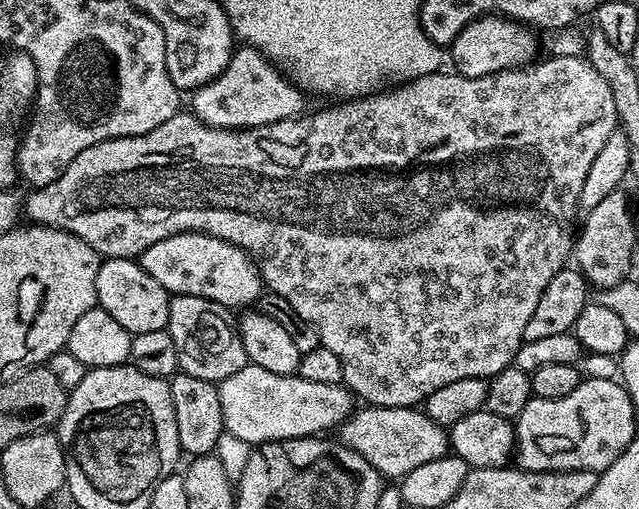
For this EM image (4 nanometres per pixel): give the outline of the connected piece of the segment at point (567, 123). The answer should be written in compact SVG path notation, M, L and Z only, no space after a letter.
M545 56L545 59L543 58L524 68L501 70L498 74L475 76L474 78L464 78L462 74L456 72L450 72L450 74L445 74L446 72L422 74L420 78L398 85L401 86L398 90L389 90L386 94L373 92L368 96L361 96L356 100L345 100L337 104L341 106L331 106L327 110L319 110L315 114L306 112L299 118L279 120L278 122L272 122L269 126L224 130L221 126L208 126L206 122L200 122L191 112L179 112L175 116L171 116L171 120L167 120L167 124L159 124L159 128L151 128L151 132L139 136L123 136L122 138L103 140L99 144L85 149L84 152L79 152L79 156L75 156L75 160L71 160L71 164L67 164L67 168L61 173L59 180L55 180L46 186L36 187L32 191L33 195L24 199L23 214L24 217L29 217L28 221L30 223L39 226L54 226L79 236L79 240L91 244L91 248L95 248L95 252L101 255L102 259L136 259L151 244L155 244L172 234L187 234L190 232L210 234L219 240L235 244L245 251L251 261L257 265L262 283L272 293L283 296L283 300L287 300L287 304L291 304L291 308L295 308L295 312L299 312L299 316L303 316L303 320L307 320L315 328L321 345L331 348L331 352L335 352L335 356L339 356L339 364L343 364L343 383L353 391L362 403L370 406L416 407L418 404L424 403L425 399L431 396L437 388L446 387L447 384L454 383L455 380L462 380L467 377L488 380L494 374L503 372L503 368L514 365L517 350L521 347L521 343L525 341L523 328L527 328L527 320L531 320L531 315L535 313L535 308L539 305L539 296L543 296L543 288L547 288L547 284L551 280L551 276L555 276L555 272L566 269L568 262L565 261L568 258L570 261L571 255L574 253L575 223L579 218L577 201L579 200L579 192L583 192L583 180L587 180L587 171L590 170L591 163L595 160L595 156L599 156L603 144L607 144L607 136L611 136L611 132L618 129L619 126L617 113L615 112L615 96L611 94L611 88L607 86L607 80L603 80L599 76L599 72L593 70L588 58L584 56L579 58L575 56L559 56L558 58Z

